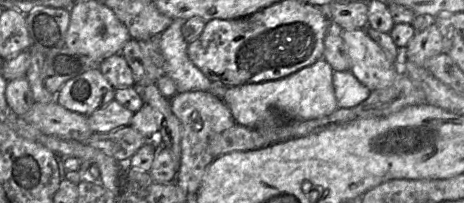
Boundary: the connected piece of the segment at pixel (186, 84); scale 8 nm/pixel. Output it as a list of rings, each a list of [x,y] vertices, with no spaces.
[[[174,19],[159,35],[159,47],[164,59],[162,72],[174,81],[177,93],[208,91],[211,81],[188,57],[188,43],[182,35],[184,22],[184,19]]]

